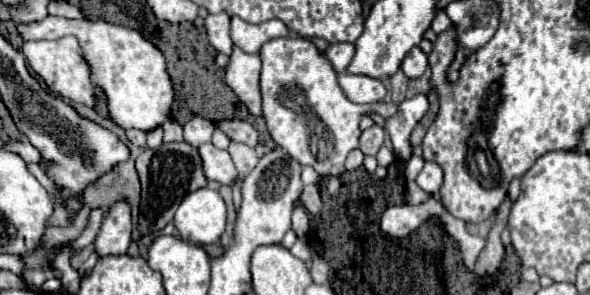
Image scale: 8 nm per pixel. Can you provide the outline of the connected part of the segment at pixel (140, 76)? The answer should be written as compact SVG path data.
M47 16L33 24L19 24L17 30L23 40L57 40L63 36L75 36L91 68L91 82L103 90L109 116L117 126L149 132L169 118L175 92L167 74L165 58L159 48L153 42L147 42L137 30L127 30L125 26L115 26L111 22L91 22L87 18L69 20L59 16Z

